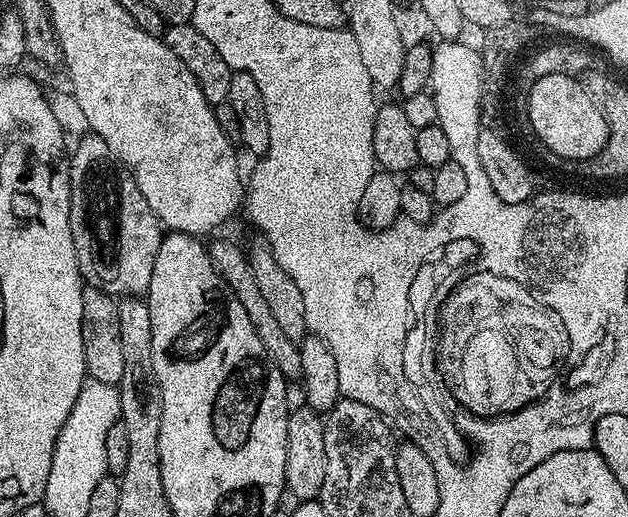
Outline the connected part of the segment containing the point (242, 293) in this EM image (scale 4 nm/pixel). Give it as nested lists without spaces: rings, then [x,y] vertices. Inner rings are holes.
[[[210,241],[208,248],[211,262],[215,264],[215,270],[219,272],[219,276],[223,276],[223,280],[227,280],[227,284],[231,288],[231,292],[235,292],[239,304],[243,304],[247,317],[251,319],[251,325],[255,327],[255,333],[259,335],[259,341],[263,343],[263,348],[267,348],[267,356],[271,356],[275,368],[279,368],[279,372],[287,380],[300,379],[303,368],[301,347],[297,342],[290,340],[282,331],[281,325],[276,322],[275,315],[271,313],[271,308],[265,302],[259,284],[255,281],[255,272],[251,272],[248,253],[242,247],[240,250],[233,242]]]

